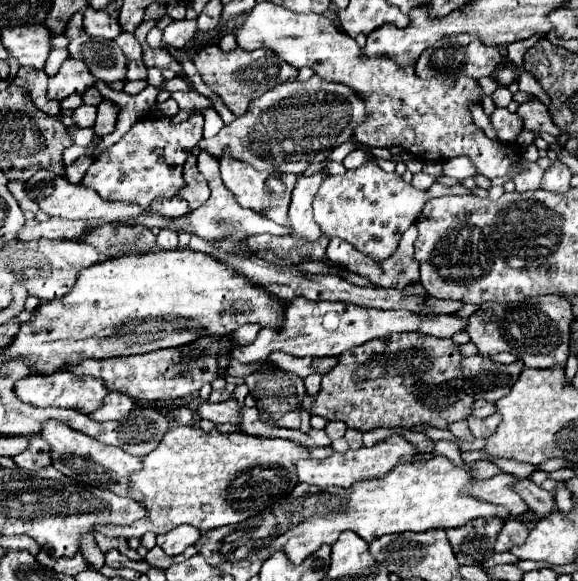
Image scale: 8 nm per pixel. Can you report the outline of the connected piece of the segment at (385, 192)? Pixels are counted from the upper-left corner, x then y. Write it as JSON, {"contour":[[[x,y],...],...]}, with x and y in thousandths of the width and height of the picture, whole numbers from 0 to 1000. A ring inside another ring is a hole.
{"contour":[[[633,277],[626,287],[599,294],[595,301],[567,305],[564,315],[557,315],[557,322],[543,339],[543,377],[561,404],[595,411],[619,432],[640,439],[644,446],[661,449],[685,432],[696,401],[720,384],[740,343],[761,336],[806,336],[806,332],[813,329],[799,318],[772,322],[761,315],[751,315],[744,329],[727,329],[699,315],[692,301],[685,298],[671,301],[647,277]]]}

